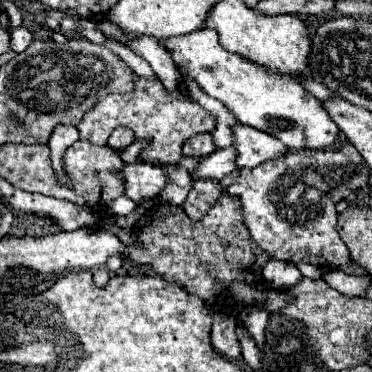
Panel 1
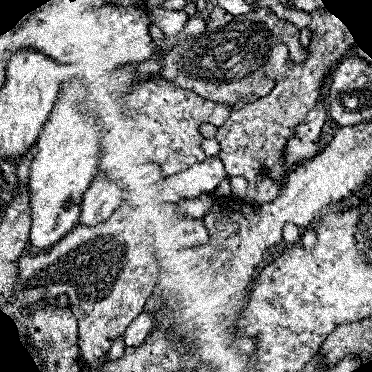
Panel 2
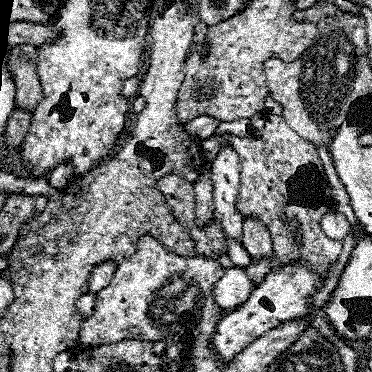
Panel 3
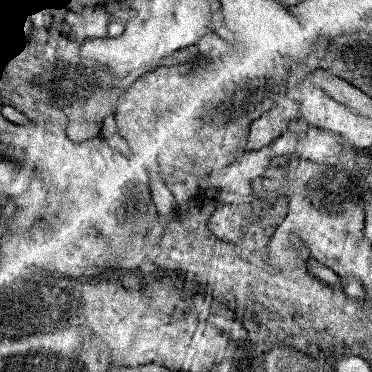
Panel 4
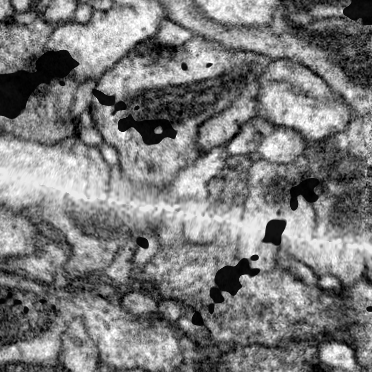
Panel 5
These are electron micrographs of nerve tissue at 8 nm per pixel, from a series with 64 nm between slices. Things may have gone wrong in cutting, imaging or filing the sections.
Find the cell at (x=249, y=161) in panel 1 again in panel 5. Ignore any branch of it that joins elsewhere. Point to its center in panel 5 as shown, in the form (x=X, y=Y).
(x=281, y=146)

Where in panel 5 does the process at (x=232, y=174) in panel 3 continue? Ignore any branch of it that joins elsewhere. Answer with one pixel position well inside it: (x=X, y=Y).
(x=195, y=182)

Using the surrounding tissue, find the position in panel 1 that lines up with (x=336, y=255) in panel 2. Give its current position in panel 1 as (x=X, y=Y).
(x=87, y=312)

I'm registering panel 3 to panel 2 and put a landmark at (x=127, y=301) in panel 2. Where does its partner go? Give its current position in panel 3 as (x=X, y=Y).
(x=135, y=276)

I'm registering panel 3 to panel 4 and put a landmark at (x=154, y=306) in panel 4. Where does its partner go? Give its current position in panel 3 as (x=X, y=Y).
(x=98, y=105)

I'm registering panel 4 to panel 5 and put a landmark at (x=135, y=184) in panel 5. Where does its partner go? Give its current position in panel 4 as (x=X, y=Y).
(x=177, y=172)

